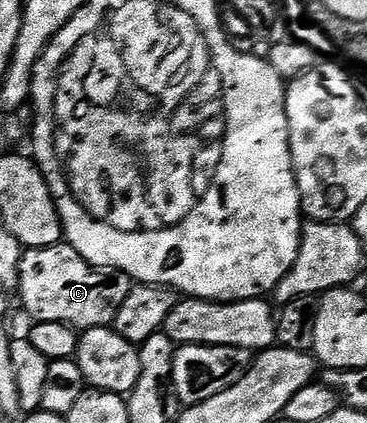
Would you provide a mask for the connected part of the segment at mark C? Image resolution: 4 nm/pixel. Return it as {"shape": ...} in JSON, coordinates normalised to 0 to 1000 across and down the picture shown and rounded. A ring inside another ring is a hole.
{"shape":[[[180,570],[123,586],[65,589],[52,612],[46,697],[95,761],[163,761],[218,783],[256,771],[300,773],[360,674],[360,657],[341,643],[243,624]]]}

